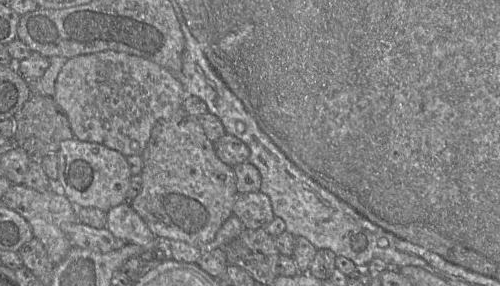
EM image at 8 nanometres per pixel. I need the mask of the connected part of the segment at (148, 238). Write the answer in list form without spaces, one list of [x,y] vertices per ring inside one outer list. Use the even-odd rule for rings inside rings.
[[[129,201],[107,211],[106,228],[126,244],[146,245],[159,240],[142,217],[132,208]]]

